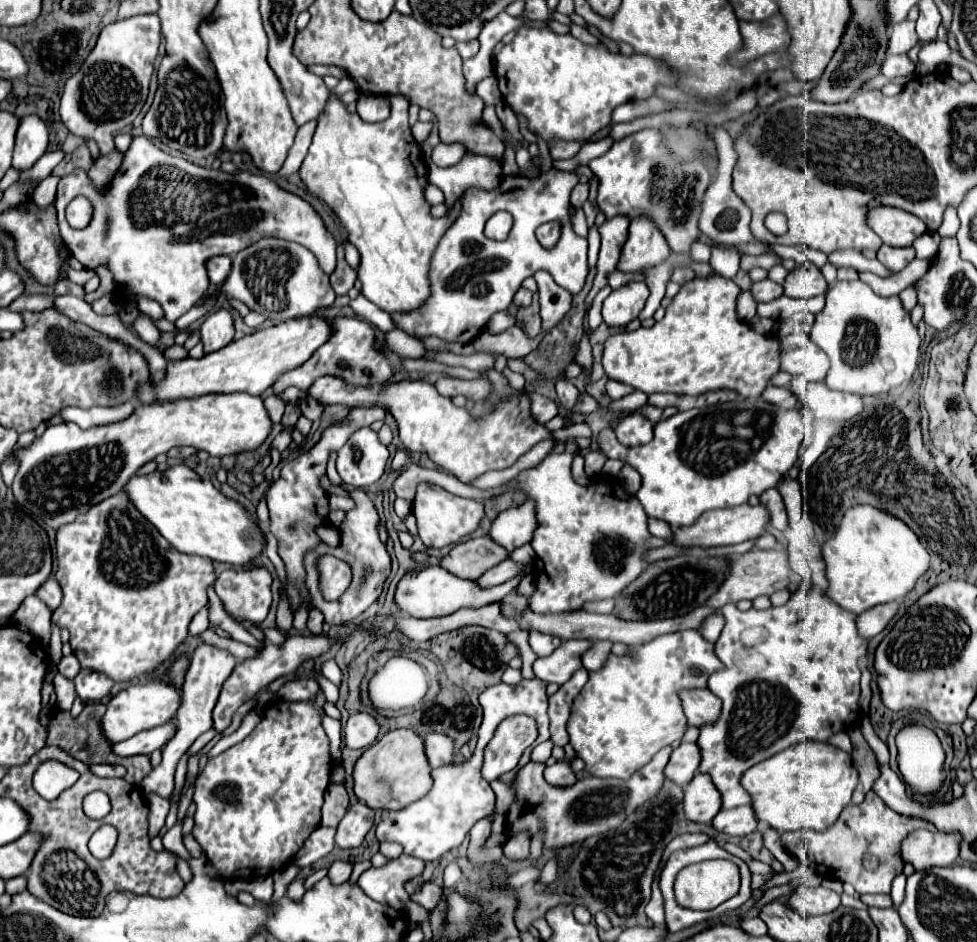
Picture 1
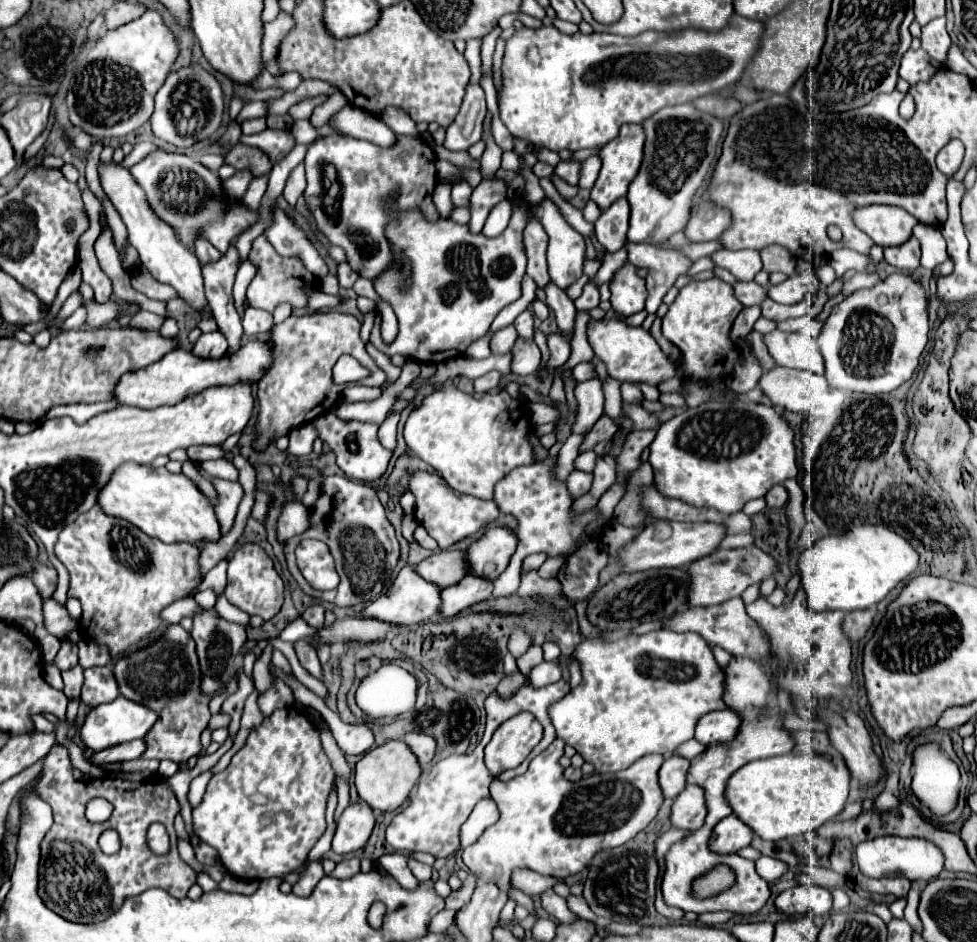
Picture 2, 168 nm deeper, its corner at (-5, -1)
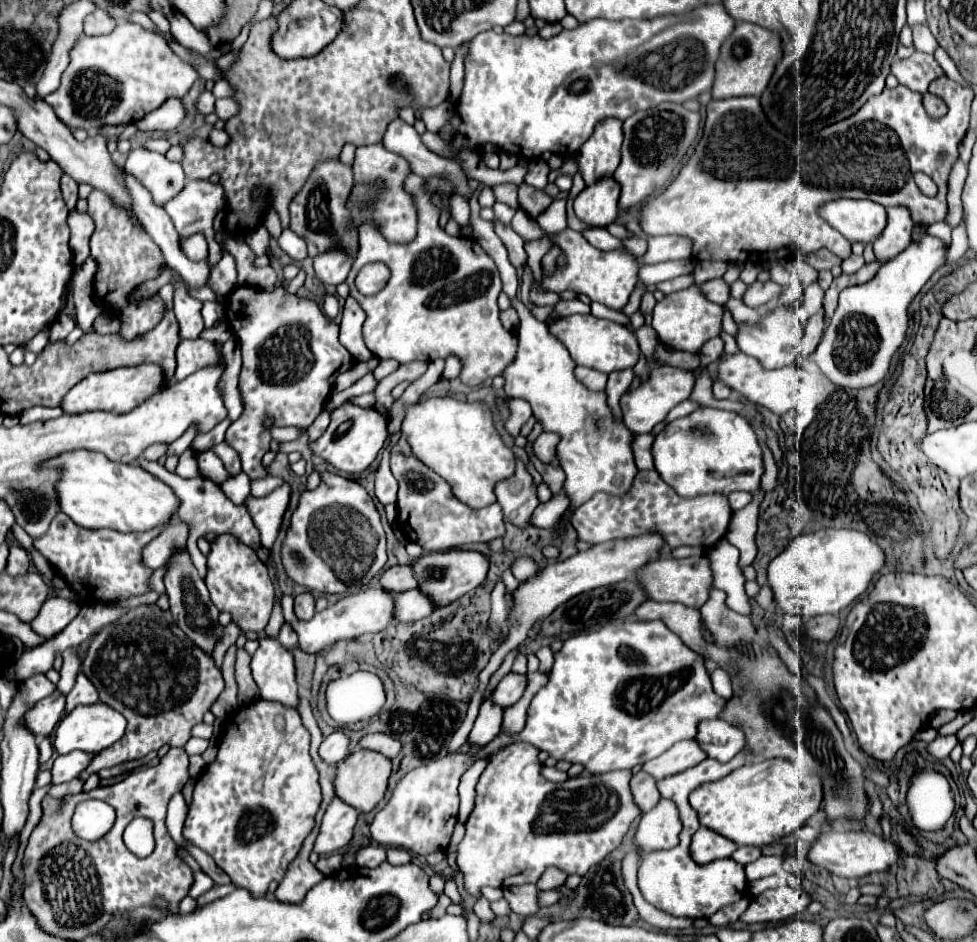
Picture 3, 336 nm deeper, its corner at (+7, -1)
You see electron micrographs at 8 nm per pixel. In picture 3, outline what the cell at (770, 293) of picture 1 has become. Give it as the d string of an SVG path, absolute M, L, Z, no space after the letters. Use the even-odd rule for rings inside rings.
M716 278L702 284L702 292L706 292L708 300L714 300L716 304L722 304L722 306L730 300L730 284L726 284L724 278Z

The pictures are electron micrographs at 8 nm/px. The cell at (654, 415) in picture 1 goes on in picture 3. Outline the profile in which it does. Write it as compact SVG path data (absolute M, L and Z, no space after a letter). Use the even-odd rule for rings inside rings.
M630 368L622 370L622 372L612 372L608 376L606 400L608 400L608 406L610 406L612 414L616 416L616 420L624 420L622 418L622 408L620 408L620 396L630 388L632 380L634 380L634 372Z

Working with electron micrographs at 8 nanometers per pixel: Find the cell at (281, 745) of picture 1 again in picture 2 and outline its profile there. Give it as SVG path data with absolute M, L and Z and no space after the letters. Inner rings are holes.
M298 706L276 710L250 732L244 746L232 756L228 768L210 778L204 800L192 812L194 832L218 850L224 868L244 880L284 878L308 860L308 852L326 830L326 804L336 782L336 772L324 756L316 726Z

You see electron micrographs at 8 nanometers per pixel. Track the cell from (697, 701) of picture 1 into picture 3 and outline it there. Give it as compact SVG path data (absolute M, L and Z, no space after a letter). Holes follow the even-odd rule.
M702 720L698 724L698 734L694 740L710 758L718 762L728 762L746 744L744 732L726 720Z

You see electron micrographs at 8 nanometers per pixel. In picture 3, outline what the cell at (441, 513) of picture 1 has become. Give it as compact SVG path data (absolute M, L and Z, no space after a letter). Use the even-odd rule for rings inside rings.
M402 456L390 458L390 470L394 478L398 480L398 528L406 534L408 540L414 540L420 544L426 552L442 552L456 544L470 544L470 542L488 542L498 536L504 536L504 522L502 522L502 510L494 502L484 508L470 508L464 502L460 502L456 496L452 496L450 486L434 472L428 472L424 464L414 460L414 456ZM432 480L432 490L420 496L416 494L416 488L420 482Z

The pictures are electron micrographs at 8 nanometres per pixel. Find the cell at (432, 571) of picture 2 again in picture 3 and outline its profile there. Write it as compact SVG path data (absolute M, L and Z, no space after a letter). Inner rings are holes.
M398 564L398 566L388 568L380 578L380 586L390 590L390 592L396 592L396 594L418 588L418 580L414 576L412 564L406 564L406 566Z

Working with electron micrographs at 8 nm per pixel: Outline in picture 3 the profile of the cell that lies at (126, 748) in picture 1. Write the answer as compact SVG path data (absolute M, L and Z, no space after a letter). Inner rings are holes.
M70 752L70 754L58 756L52 768L52 782L60 784L60 782L70 782L72 778L78 778L94 758L96 758L96 752Z

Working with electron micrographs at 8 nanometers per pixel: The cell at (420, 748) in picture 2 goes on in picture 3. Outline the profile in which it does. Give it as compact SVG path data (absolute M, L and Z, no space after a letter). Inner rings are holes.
M368 734L360 740L360 746L376 750L388 758L396 758L402 752L402 742L394 740L390 734Z

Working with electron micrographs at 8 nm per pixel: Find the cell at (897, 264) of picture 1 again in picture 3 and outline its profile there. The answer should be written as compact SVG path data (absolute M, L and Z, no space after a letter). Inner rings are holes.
M888 208L888 226L884 228L882 236L874 242L874 254L880 262L888 262L898 256L902 250L908 248L910 232L914 222L906 208Z

